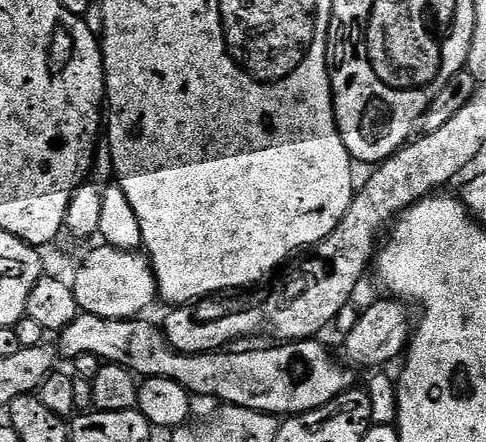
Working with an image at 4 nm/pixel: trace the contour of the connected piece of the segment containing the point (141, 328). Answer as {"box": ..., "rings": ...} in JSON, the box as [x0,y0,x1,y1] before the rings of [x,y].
{"box":[58,314,353,417],"rings":[[[81,314],[78,318],[71,323],[65,331],[59,332],[58,339],[58,351],[61,356],[64,355],[68,358],[68,361],[75,361],[79,355],[93,355],[98,357],[104,363],[113,363],[119,367],[125,367],[128,371],[131,371],[133,375],[137,377],[143,377],[144,379],[169,379],[170,381],[178,381],[178,385],[182,385],[182,389],[186,389],[188,394],[193,397],[199,397],[199,395],[205,395],[208,399],[218,399],[221,404],[232,404],[234,406],[241,407],[242,409],[260,411],[262,414],[273,415],[275,417],[303,417],[313,413],[320,413],[327,403],[335,404],[343,391],[348,391],[352,387],[352,375],[353,372],[349,370],[347,366],[339,358],[335,359],[326,348],[320,344],[319,338],[314,339],[302,339],[299,343],[286,343],[281,342],[279,345],[272,345],[276,347],[268,347],[265,351],[236,351],[240,349],[225,349],[223,351],[213,351],[211,355],[187,355],[186,353],[178,353],[168,343],[168,339],[165,338],[163,330],[159,326],[156,327],[152,323],[147,323],[147,318],[137,317],[134,319],[103,319],[97,315],[85,315]]]}

